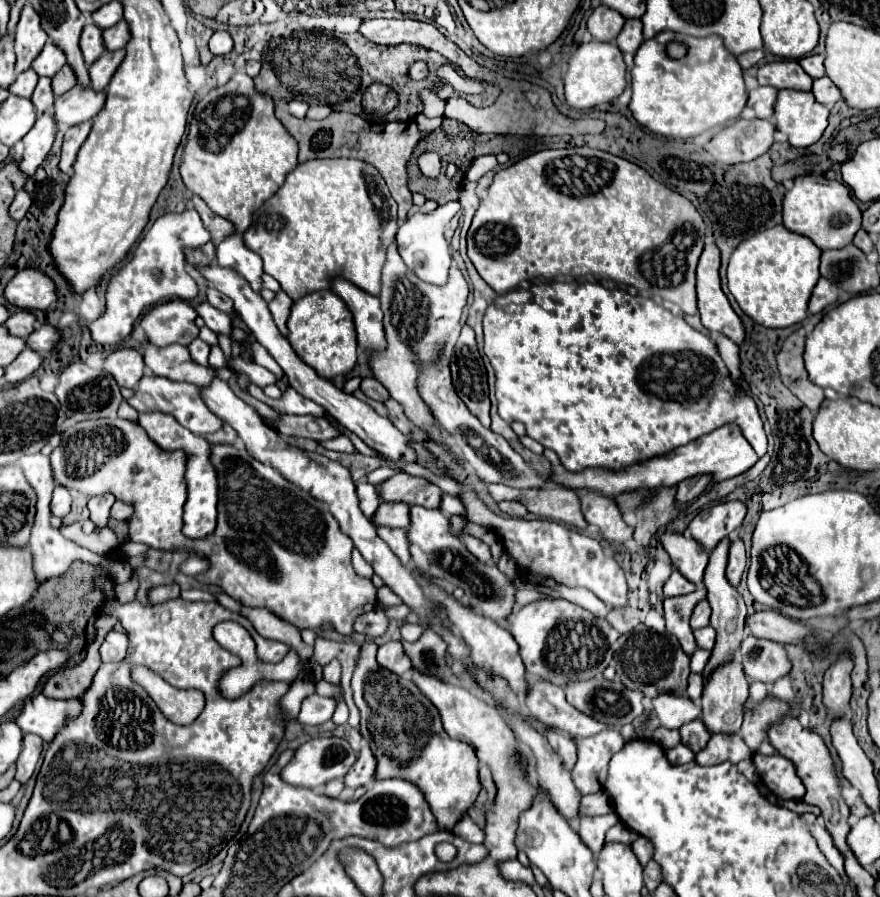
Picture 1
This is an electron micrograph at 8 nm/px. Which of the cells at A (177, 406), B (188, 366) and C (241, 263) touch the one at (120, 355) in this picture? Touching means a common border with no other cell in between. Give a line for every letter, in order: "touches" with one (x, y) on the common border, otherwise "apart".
A: touches (139, 380)
B: touches (143, 359)
C: apart

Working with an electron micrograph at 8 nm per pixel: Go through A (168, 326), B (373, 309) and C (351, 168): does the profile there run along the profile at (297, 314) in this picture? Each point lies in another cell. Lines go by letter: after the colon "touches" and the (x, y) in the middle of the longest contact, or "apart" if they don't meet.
A: apart
B: touches (349, 312)
C: touches (311, 292)

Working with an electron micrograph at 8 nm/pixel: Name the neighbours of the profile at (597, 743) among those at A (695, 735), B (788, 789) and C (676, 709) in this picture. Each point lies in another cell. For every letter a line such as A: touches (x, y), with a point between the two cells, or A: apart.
A: apart
B: apart
C: apart

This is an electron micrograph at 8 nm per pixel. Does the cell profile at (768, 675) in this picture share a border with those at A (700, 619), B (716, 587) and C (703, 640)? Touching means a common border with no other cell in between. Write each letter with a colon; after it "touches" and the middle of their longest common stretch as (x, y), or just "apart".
A: apart
B: touches (739, 647)
C: apart

